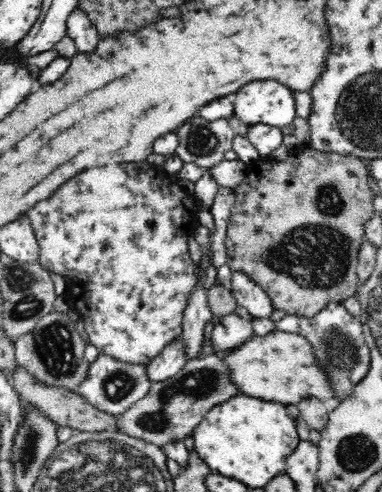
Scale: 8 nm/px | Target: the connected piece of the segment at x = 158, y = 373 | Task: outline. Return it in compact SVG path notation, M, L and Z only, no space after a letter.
M181 334L179 338L173 338L155 358L151 358L146 370L152 382L165 380L175 376L187 364L187 361L189 360L186 355L186 344Z

